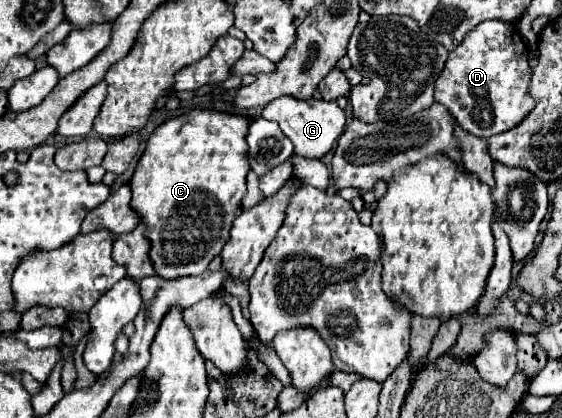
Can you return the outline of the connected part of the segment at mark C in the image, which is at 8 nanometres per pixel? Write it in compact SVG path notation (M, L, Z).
M192 110L158 126L146 142L146 150L138 160L138 166L130 180L130 206L140 216L140 222L146 226L144 236L148 236L150 242L148 256L160 278L176 280L202 274L212 258L222 252L230 236L232 222L240 214L238 210L246 194L246 174L250 170L246 158L248 124L250 120L244 116L232 116L214 110Z

